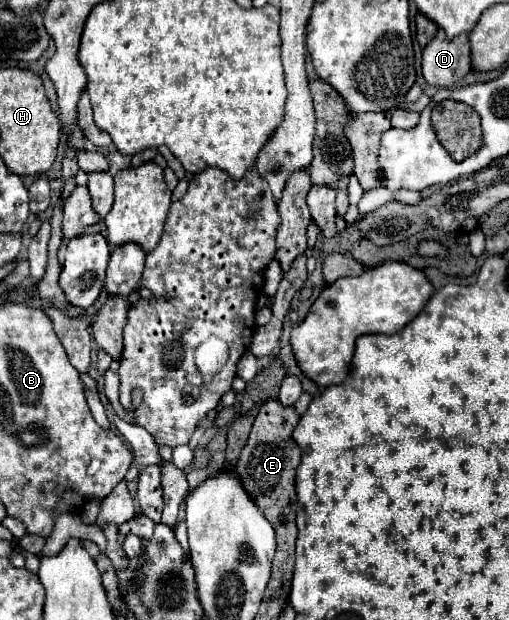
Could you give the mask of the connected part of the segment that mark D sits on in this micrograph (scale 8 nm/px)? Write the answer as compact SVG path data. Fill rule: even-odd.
M438 29L434 39L422 51L422 75L428 85L450 87L456 85L472 67L472 53L468 33L446 39Z

